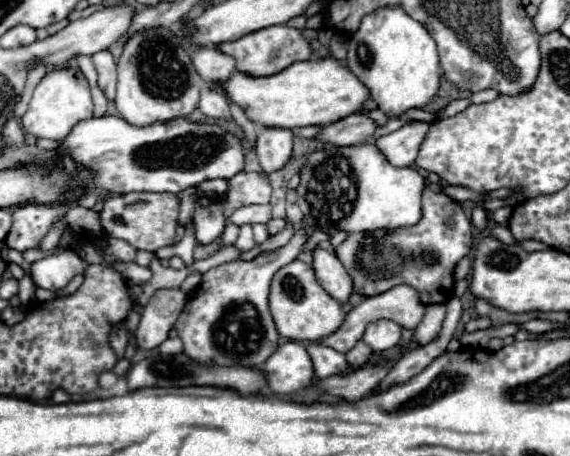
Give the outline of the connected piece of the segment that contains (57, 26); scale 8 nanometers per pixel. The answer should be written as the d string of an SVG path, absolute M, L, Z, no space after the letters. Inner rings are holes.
M61 20L61 22L55 22L55 24L47 26L47 28L41 28L41 30L37 30L37 38L39 38L39 40L43 40L43 38L49 38L49 36L57 34L59 30L63 30L67 24L69 24L67 20Z

